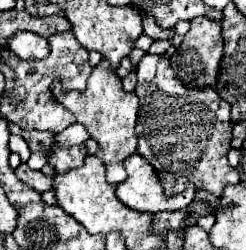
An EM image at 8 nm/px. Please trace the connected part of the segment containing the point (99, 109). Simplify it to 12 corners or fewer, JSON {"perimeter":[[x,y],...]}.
{"perimeter":[[108,60],[66,106],[102,148],[108,182],[126,180],[136,152],[138,96]]}

